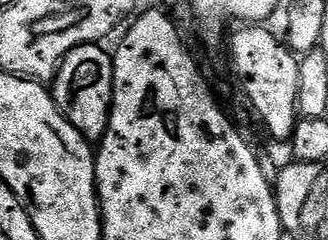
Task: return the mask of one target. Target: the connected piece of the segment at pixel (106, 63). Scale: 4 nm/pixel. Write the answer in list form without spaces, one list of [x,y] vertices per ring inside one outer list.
[[[97,43],[75,47],[61,61],[57,75],[51,82],[53,102],[61,108],[61,113],[69,122],[84,135],[90,143],[100,142],[102,135],[109,126],[109,108],[113,102],[113,59],[108,52],[101,50]]]

